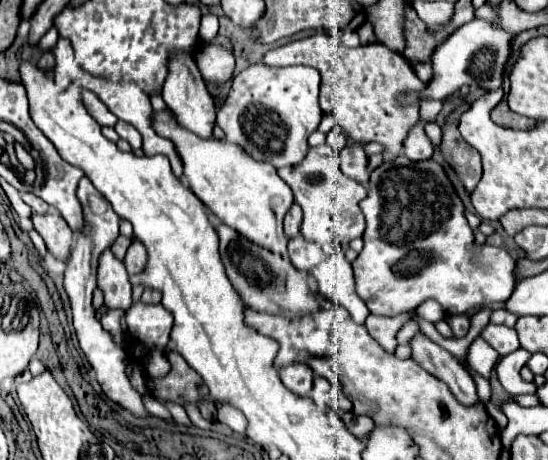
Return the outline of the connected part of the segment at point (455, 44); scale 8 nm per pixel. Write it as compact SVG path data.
M473 19L465 25L461 25L457 31L453 31L433 53L433 81L427 85L425 91L417 95L405 97L405 103L421 101L425 97L431 99L445 99L447 95L455 93L461 89L461 85L471 83L481 89L497 89L501 87L501 77L503 77L503 67L509 57L509 43L511 35L499 29L497 25L491 25L483 19Z

